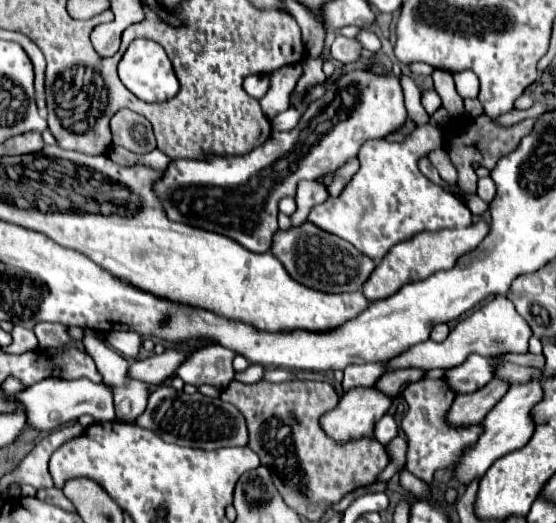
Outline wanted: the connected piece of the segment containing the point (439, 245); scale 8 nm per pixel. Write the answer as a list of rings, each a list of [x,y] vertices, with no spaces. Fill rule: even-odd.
[[[477,220],[467,228],[455,230],[455,228],[445,228],[445,230],[423,230],[419,234],[415,234],[415,238],[405,240],[395,244],[387,256],[379,262],[379,266],[373,270],[371,278],[367,280],[367,284],[363,286],[363,294],[367,300],[381,300],[387,298],[391,294],[395,294],[401,286],[409,284],[409,282],[419,282],[427,276],[431,276],[437,270],[449,270],[459,256],[475,250],[483,238],[489,234],[489,222],[487,220]],[[367,290],[367,292],[365,292]]]

